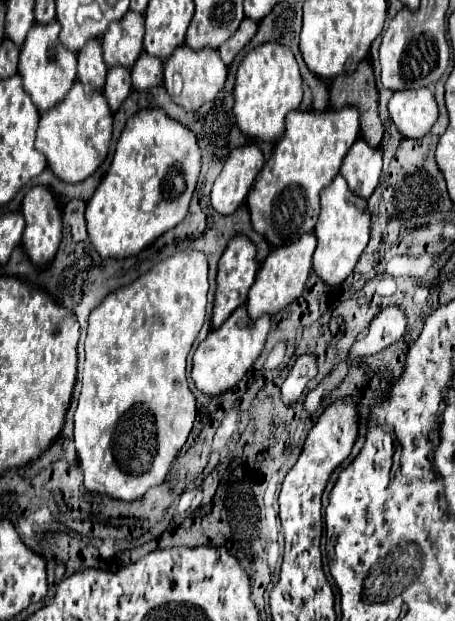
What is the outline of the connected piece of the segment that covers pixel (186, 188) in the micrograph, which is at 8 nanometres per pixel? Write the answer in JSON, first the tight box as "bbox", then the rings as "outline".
{"bbox":[86,109,200,259],"outline":[[[142,109],[128,119],[110,165],[110,173],[98,185],[94,197],[86,205],[86,225],[92,245],[104,259],[108,257],[132,257],[144,247],[154,243],[162,233],[176,227],[188,213],[192,193],[196,189],[200,173],[200,147],[196,137],[182,123],[170,119],[160,109]]]}

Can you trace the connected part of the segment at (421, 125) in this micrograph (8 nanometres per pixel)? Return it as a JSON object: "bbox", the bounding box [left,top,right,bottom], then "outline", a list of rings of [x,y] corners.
{"bbox":[388,89,438,137],"outline":[[[430,89],[396,91],[388,103],[388,113],[402,137],[424,137],[438,119],[438,107]]]}

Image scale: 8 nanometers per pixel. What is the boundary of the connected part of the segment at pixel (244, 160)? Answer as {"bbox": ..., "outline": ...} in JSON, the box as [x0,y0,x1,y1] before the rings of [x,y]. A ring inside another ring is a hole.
{"bbox":[212,145,264,215],"outline":[[[258,145],[236,147],[224,161],[222,173],[212,187],[212,207],[220,215],[230,215],[246,199],[256,175],[264,167],[264,155]]]}

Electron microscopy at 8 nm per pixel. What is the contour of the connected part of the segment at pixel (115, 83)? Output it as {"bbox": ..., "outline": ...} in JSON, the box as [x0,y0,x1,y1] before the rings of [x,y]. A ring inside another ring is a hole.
{"bbox":[104,67,132,113],"outline":[[[110,67],[106,85],[104,85],[104,95],[106,95],[108,105],[114,113],[124,103],[124,99],[130,95],[130,91],[132,91],[130,71],[126,67]]]}

